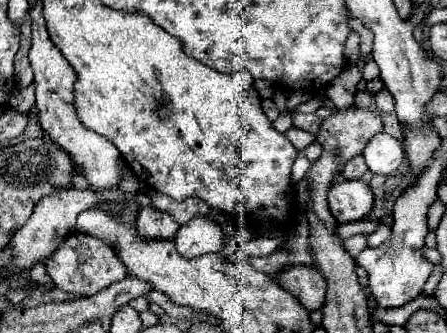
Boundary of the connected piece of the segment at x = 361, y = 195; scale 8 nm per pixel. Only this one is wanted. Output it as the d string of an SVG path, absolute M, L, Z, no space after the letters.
M343 180L329 188L329 210L339 224L363 220L373 208L373 192L363 180Z

